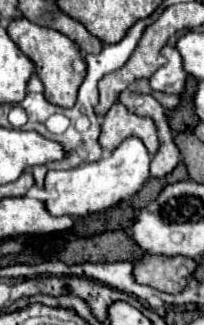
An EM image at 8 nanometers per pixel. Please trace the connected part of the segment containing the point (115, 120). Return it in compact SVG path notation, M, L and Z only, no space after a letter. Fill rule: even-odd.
M114 103L102 121L100 145L114 151L124 139L138 137L144 141L150 155L158 151L158 129L150 117L130 113L122 103Z

